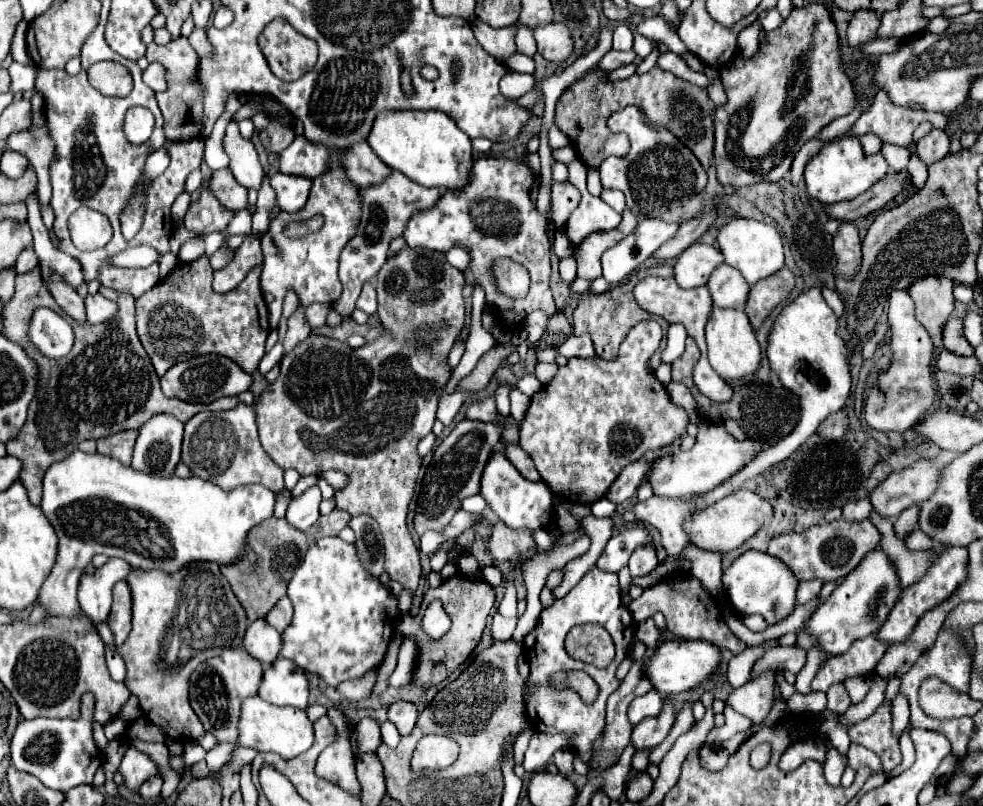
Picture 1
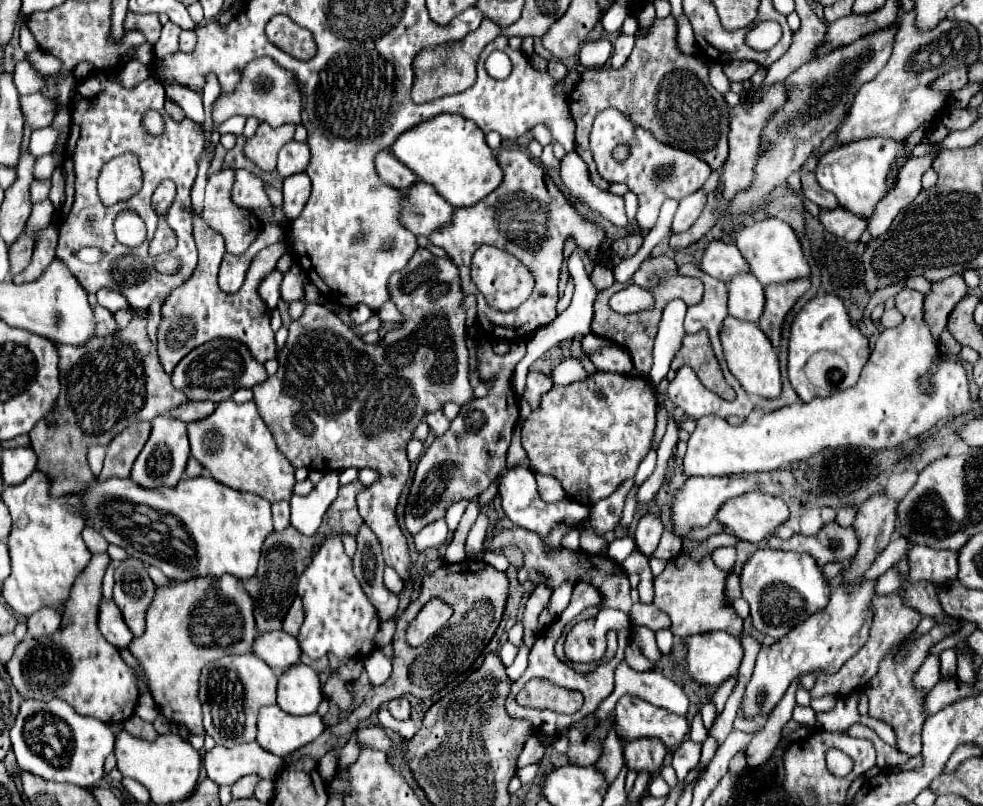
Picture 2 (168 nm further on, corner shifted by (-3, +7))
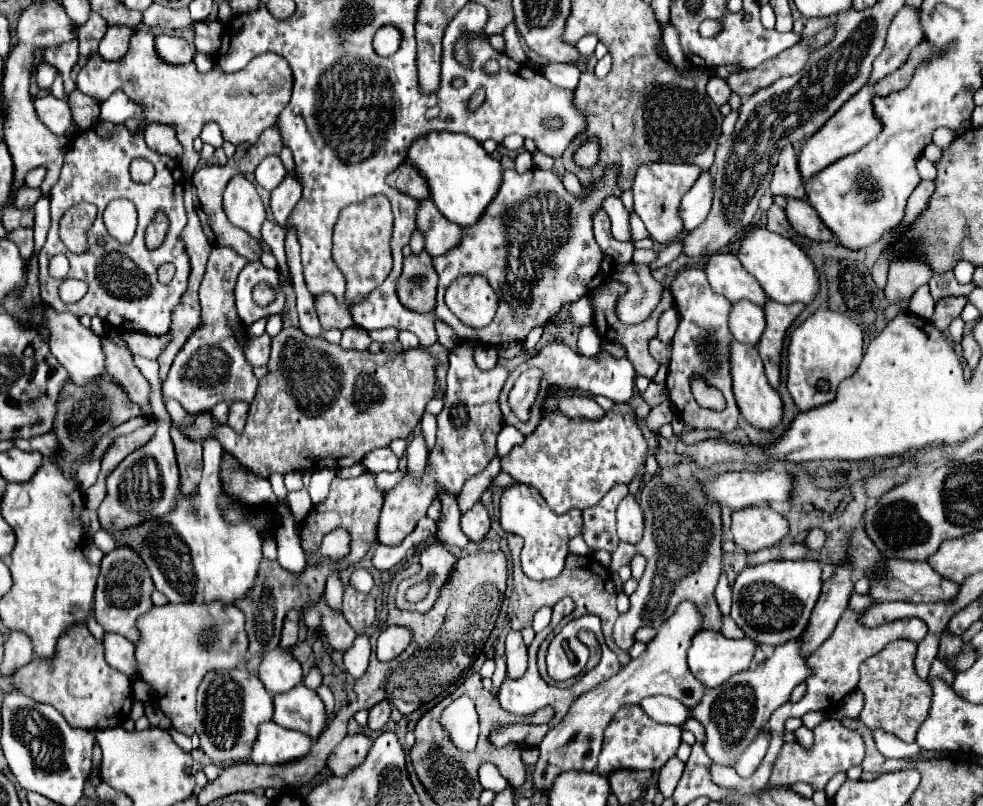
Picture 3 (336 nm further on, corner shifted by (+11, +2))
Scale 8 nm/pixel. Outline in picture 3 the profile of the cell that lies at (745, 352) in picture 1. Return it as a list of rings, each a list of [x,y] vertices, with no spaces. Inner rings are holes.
[[[732,342],[732,380],[734,380],[732,388],[734,388],[734,396],[736,396],[740,414],[750,426],[768,432],[782,422],[784,404],[782,404],[778,392],[768,384],[768,380],[764,376],[764,366],[760,362],[760,354],[758,354],[756,346]]]

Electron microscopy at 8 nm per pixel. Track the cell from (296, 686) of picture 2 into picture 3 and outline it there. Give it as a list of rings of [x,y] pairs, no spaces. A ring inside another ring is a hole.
[[[298,684],[294,690],[274,696],[274,720],[284,728],[298,730],[316,740],[326,728],[330,716],[318,694],[304,684]]]

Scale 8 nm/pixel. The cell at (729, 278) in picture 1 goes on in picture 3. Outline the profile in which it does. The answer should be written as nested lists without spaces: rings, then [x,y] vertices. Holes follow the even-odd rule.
[[[736,302],[732,304],[730,314],[730,330],[738,342],[756,346],[762,338],[766,326],[764,310],[752,302]]]

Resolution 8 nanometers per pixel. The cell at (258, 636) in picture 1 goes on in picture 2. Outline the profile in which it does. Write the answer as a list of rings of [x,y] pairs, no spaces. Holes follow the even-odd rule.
[[[286,631],[258,633],[254,639],[254,653],[272,669],[288,669],[300,661],[300,647],[296,637]]]

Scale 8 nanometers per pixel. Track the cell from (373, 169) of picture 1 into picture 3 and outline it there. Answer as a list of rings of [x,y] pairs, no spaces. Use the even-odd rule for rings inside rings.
[[[410,162],[400,164],[392,174],[388,174],[386,182],[388,182],[388,186],[392,186],[392,188],[396,188],[396,190],[400,190],[416,200],[430,198],[428,182],[424,182],[422,174]]]

